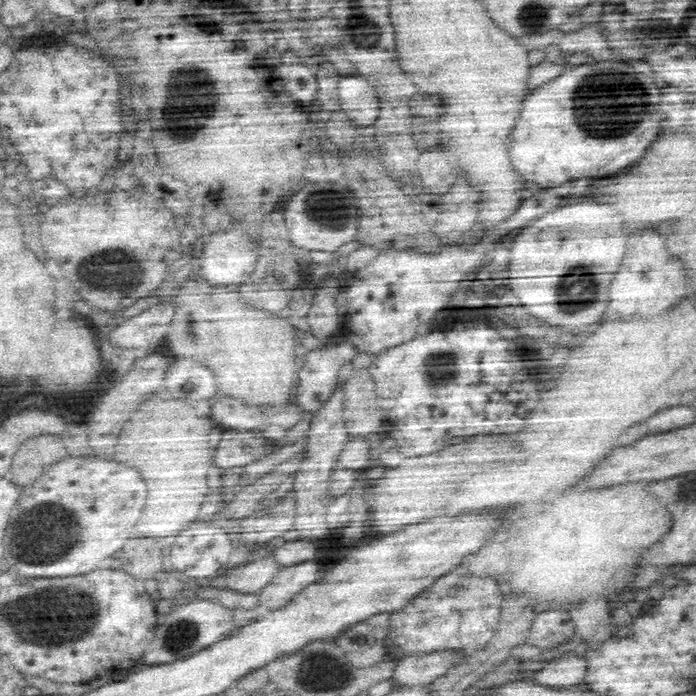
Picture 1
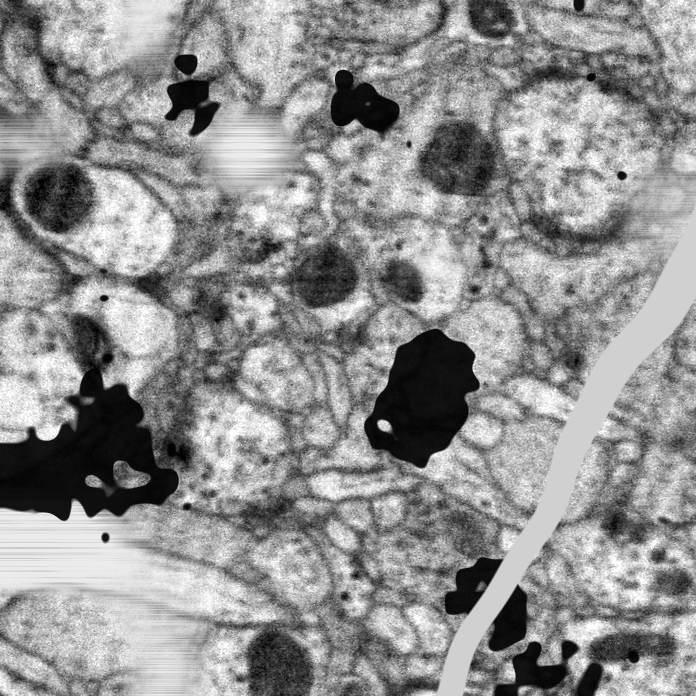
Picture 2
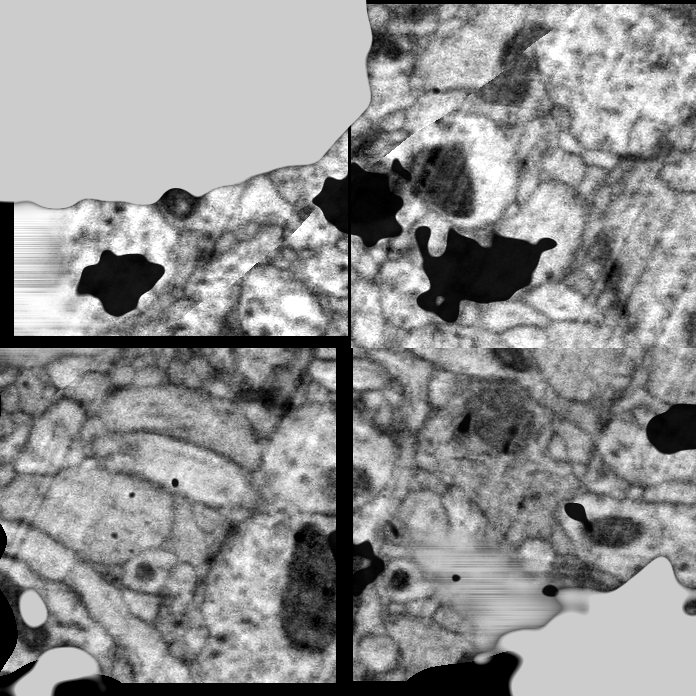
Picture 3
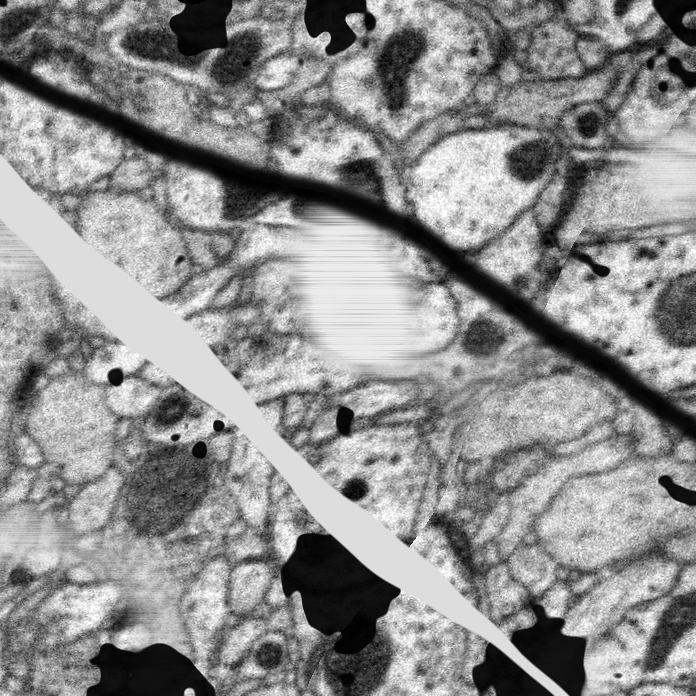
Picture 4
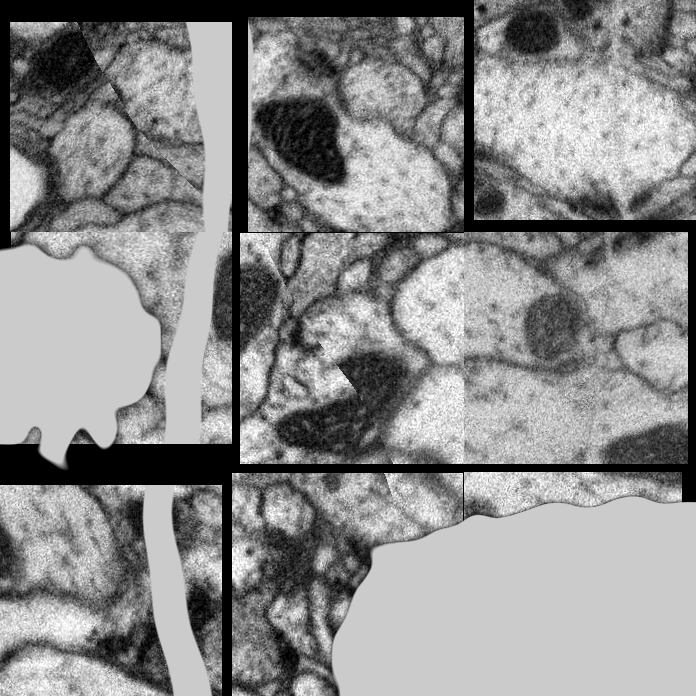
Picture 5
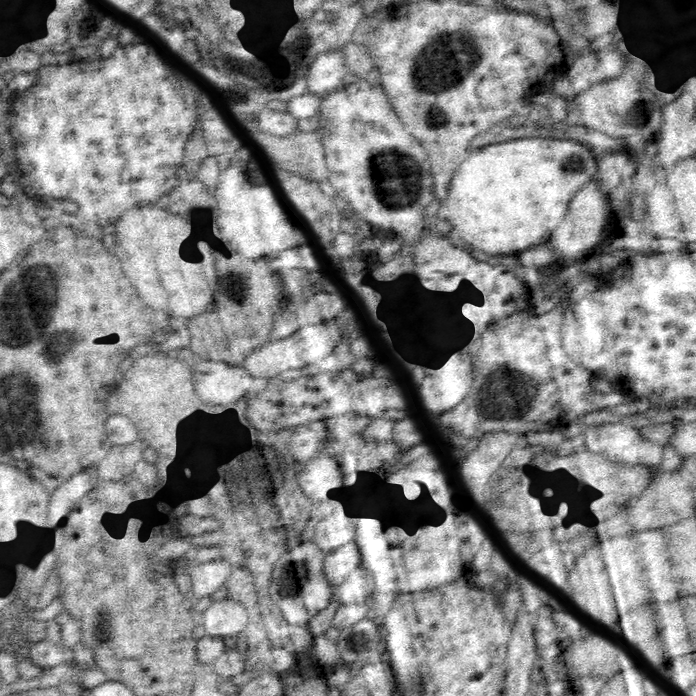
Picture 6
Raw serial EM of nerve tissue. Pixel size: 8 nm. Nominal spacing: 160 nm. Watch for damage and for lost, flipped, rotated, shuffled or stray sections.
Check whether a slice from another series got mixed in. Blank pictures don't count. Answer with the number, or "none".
5

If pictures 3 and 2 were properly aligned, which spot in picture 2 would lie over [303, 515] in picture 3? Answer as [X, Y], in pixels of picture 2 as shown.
[271, 622]

